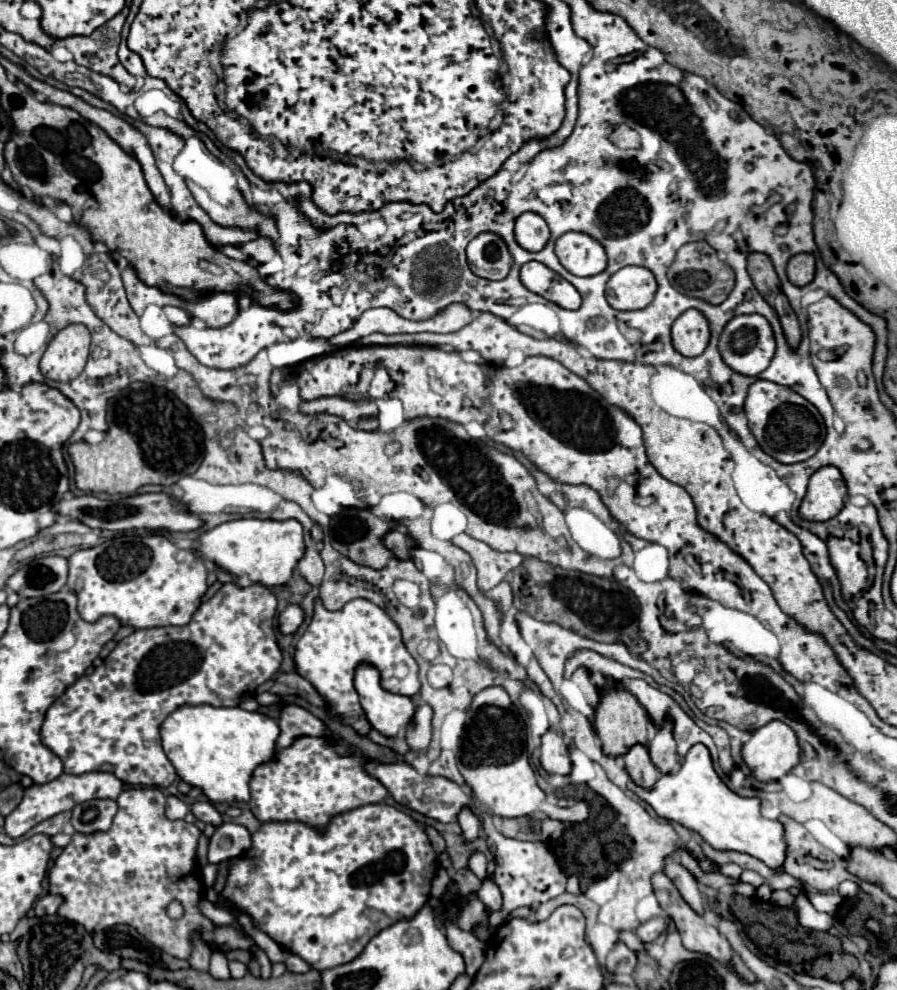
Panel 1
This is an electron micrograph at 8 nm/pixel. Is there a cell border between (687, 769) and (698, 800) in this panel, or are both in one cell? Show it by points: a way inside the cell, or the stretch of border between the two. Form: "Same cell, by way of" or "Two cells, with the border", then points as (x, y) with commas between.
Same cell, by way of (700, 783)

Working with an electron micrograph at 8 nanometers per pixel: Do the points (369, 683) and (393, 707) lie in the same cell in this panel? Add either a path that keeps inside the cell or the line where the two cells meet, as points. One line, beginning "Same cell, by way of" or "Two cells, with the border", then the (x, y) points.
Same cell, by way of (378, 699)

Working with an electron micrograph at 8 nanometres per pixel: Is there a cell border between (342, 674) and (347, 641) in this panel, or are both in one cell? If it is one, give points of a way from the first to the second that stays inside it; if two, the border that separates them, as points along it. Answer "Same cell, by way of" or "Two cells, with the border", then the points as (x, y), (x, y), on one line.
Same cell, by way of (340, 656)

